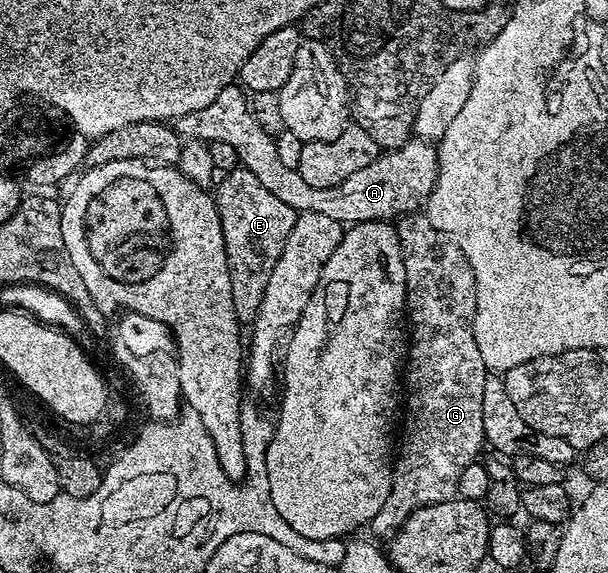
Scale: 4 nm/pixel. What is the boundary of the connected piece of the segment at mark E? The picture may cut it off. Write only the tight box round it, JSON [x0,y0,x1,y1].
[215,166,299,325]

